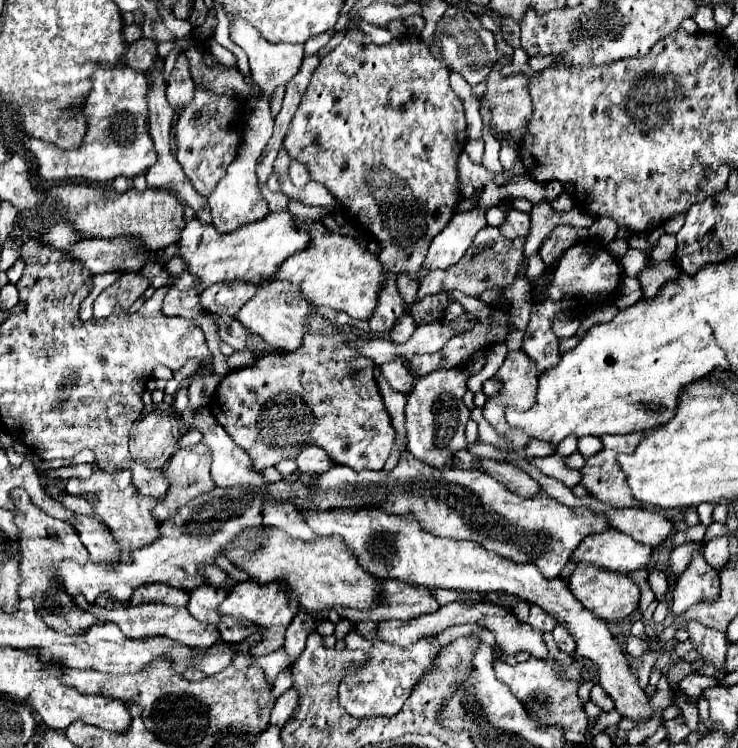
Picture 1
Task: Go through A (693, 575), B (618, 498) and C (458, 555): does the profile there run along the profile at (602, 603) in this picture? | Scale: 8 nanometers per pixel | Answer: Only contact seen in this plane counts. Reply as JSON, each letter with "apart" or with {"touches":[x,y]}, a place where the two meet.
{"A":"apart","B":"apart","C":{"touches":[583,605]}}

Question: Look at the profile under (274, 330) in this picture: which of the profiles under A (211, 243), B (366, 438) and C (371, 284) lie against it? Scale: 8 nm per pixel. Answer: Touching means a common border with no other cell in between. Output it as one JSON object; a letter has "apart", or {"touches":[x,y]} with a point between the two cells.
{"A":{"touches":[265,280]},"B":{"touches":[295,350]},"C":{"touches":[302,294]}}

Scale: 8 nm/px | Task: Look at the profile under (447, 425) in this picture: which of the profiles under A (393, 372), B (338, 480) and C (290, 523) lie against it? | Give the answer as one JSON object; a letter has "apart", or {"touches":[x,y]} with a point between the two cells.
{"A":{"touches":[413,386]},"B":{"touches":[425,463]},"C":"apart"}

